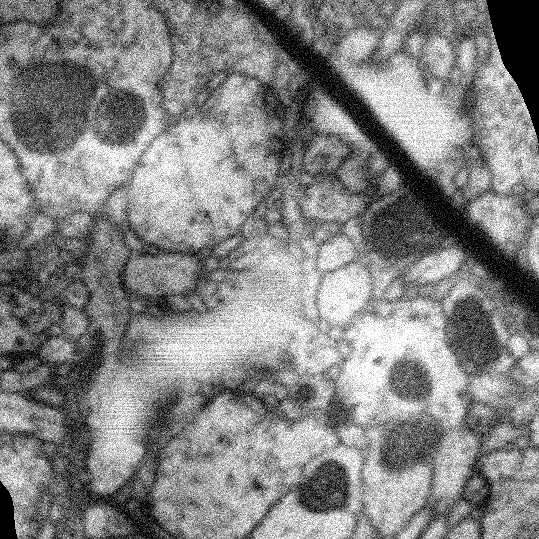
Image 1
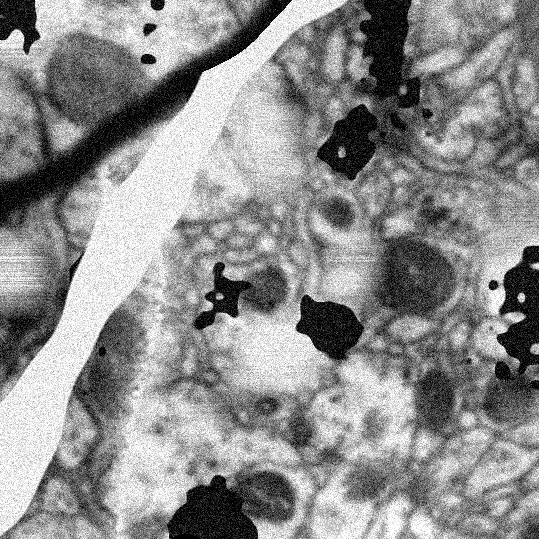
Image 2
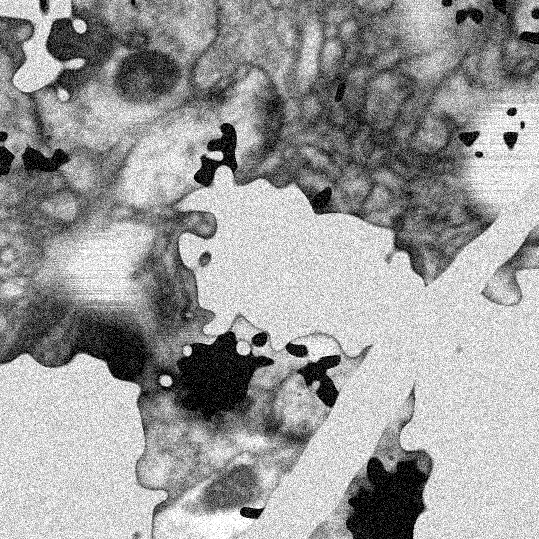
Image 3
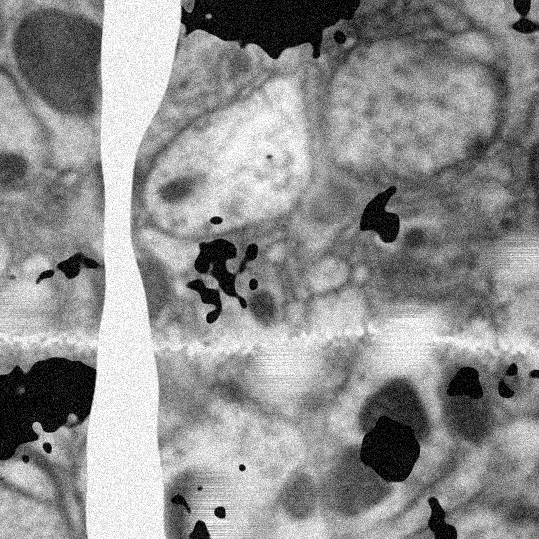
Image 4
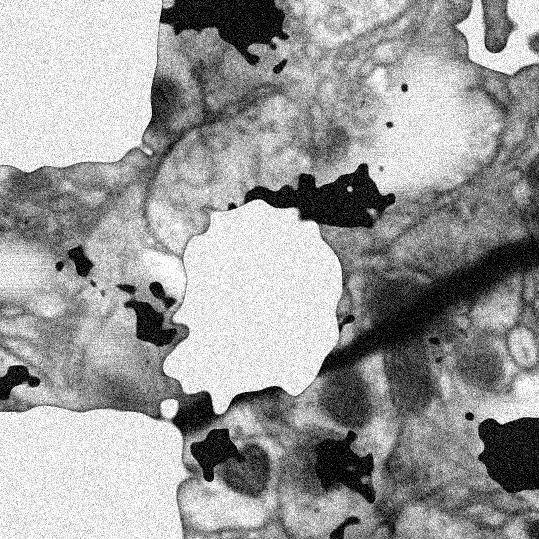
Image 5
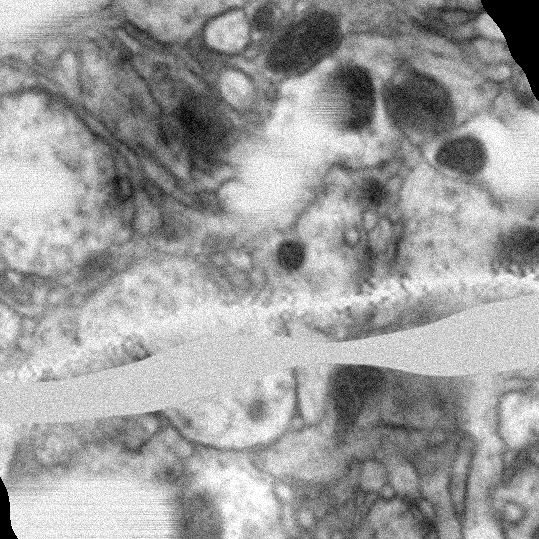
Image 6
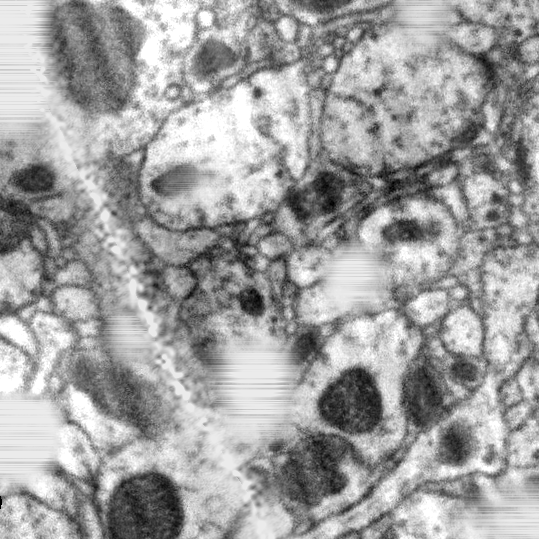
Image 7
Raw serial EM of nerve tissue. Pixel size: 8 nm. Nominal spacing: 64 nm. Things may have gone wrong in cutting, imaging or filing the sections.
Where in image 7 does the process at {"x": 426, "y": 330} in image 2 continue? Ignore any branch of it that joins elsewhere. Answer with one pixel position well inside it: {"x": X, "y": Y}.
{"x": 423, "y": 310}

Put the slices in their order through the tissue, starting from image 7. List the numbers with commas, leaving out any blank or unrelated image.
7, 4, 6, 5, 1, 2, 3

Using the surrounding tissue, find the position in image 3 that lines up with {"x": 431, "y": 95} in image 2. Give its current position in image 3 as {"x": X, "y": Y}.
{"x": 399, "y": 83}

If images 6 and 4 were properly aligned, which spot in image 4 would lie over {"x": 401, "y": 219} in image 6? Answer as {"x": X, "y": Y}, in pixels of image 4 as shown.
{"x": 275, "y": 417}

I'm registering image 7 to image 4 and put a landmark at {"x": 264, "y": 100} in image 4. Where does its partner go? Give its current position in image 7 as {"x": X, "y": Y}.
{"x": 253, "y": 93}

